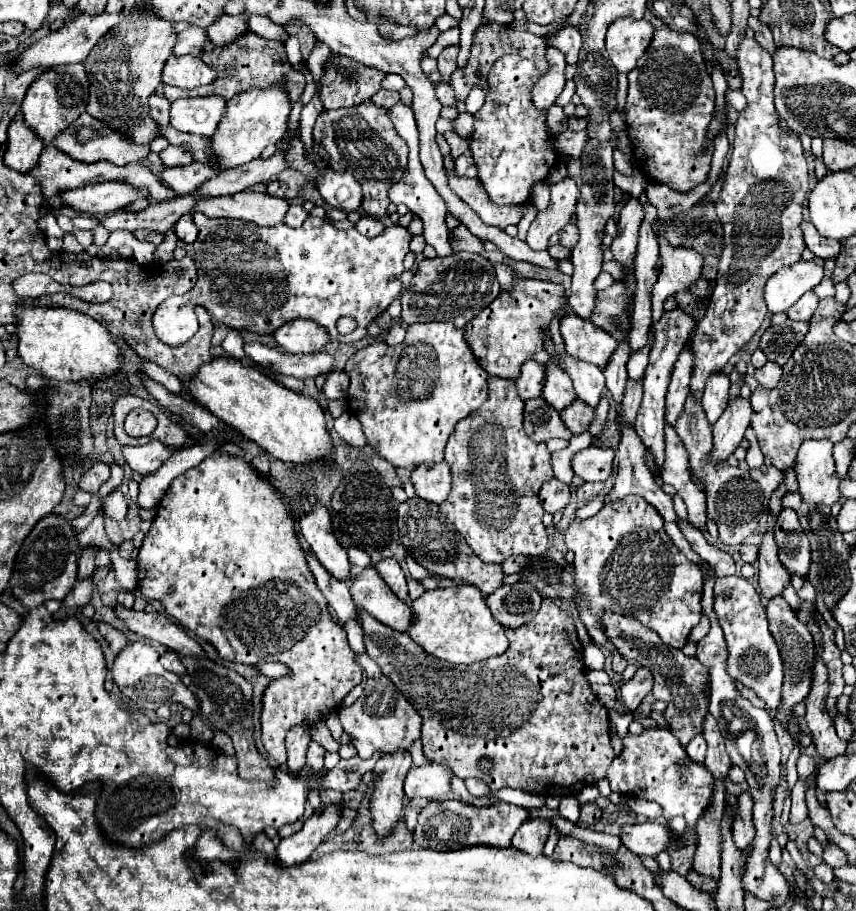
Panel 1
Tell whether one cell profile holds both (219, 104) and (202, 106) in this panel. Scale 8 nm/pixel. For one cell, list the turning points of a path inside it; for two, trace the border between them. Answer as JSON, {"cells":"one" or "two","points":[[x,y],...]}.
{"cells":"one","points":[[211,105]]}

